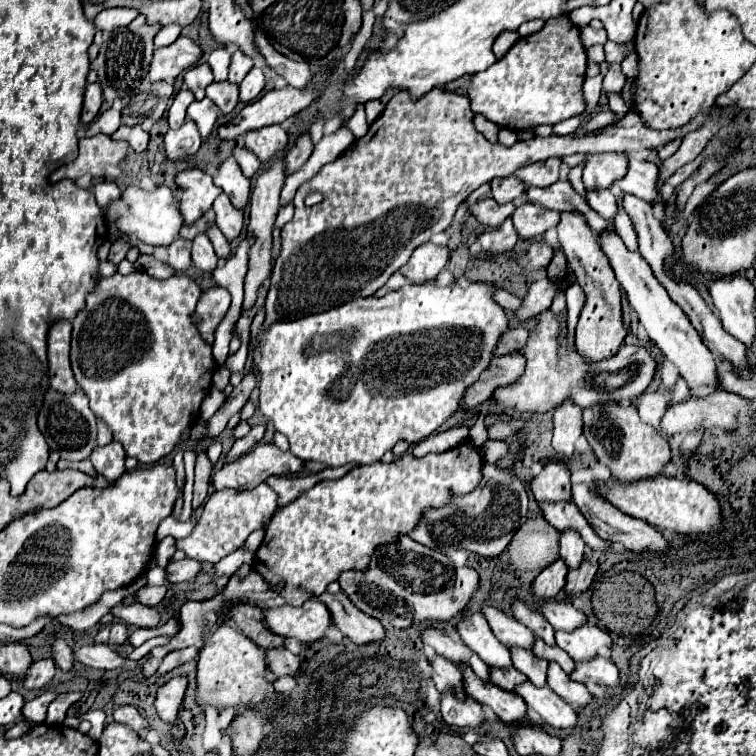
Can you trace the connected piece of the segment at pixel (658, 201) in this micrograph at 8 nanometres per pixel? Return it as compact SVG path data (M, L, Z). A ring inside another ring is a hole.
M630 159L630 167L628 167L626 177L616 181L616 185L624 193L636 195L638 199L650 203L652 207L668 203L658 189L658 167L654 163Z

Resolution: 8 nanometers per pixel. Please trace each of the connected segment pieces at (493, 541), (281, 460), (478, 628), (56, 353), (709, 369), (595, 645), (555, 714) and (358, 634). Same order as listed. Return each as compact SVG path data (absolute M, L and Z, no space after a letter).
M482 465L482 481L468 495L454 495L450 503L438 509L424 509L416 529L408 533L414 541L430 547L430 549L448 549L460 547L482 557L498 557L516 529L526 521L528 515L528 495L524 483L506 469L496 465Z
M260 443L250 453L212 473L210 485L214 491L246 491L264 483L272 475L296 475L300 471L304 471L304 461L294 457L290 451L280 451L276 445Z
M472 613L470 617L458 621L456 629L458 629L460 639L472 651L476 651L484 663L496 665L496 667L512 665L508 649L500 641L496 641L496 637L494 637L492 629L488 627L488 623L484 621L482 613Z
M66 319L54 321L48 329L48 371L50 387L60 393L74 393L76 381L70 369L70 333L72 323Z
M620 235L600 237L600 245L602 245L602 251L606 253L606 257L610 259L610 265L626 293L630 307L638 313L638 321L646 329L648 337L662 349L662 353L668 357L668 361L672 361L678 367L680 377L688 383L688 387L692 391L702 385L720 387L720 381L716 377L716 361L714 361L710 349L706 349L706 345L702 343L702 337L696 333L696 329L692 329L692 323L688 321L688 317L684 317L684 311L680 307L676 307L676 303L668 297L666 289L656 281L650 265L644 263L640 253L630 253L626 249L626 245L622 243Z
M580 625L574 631L556 631L556 645L564 649L574 661L586 661L598 655L602 647L610 647L610 635L598 625Z
M524 681L516 685L516 693L520 693L526 705L534 707L536 713L540 713L540 717L552 727L566 729L576 725L576 711L566 701L560 701L560 697L556 697L548 687L536 687L530 681Z
M342 591L336 595L322 593L318 601L328 607L332 627L340 629L352 643L370 643L384 639L384 627L380 625L380 621L362 613L356 605L352 605L352 601L348 601Z

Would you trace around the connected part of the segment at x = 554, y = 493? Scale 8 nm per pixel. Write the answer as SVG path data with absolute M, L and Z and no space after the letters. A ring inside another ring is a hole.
M550 461L530 481L530 491L536 501L572 501L570 497L570 471L562 461Z

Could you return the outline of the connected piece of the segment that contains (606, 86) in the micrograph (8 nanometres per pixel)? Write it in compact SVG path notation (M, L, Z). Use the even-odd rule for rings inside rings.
M610 63L608 72L603 79L603 89L604 91L620 93L625 84L625 76L621 70L621 65L619 63Z

